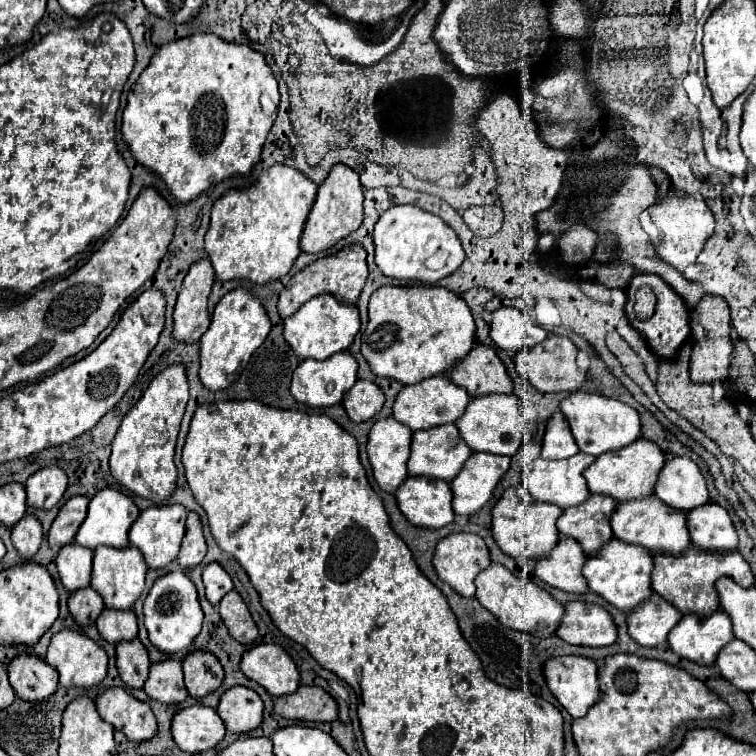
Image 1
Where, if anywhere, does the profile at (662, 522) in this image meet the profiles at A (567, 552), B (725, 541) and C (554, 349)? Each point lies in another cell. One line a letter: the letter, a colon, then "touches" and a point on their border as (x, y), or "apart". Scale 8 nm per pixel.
A: apart
B: touches (688, 529)
C: apart

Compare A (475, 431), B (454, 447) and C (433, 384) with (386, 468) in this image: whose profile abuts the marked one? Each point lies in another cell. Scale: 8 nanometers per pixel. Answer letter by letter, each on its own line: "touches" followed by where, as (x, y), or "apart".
A: apart
B: touches (409, 454)
C: touches (402, 423)

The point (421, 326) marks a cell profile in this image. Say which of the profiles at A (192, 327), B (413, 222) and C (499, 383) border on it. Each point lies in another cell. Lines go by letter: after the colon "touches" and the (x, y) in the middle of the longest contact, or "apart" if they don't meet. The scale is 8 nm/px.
A: apart
B: touches (422, 283)
C: touches (462, 359)

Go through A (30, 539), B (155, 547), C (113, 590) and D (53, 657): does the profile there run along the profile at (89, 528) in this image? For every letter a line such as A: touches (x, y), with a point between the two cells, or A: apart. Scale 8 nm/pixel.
A: apart
B: touches (130, 528)
C: touches (111, 548)
D: apart

